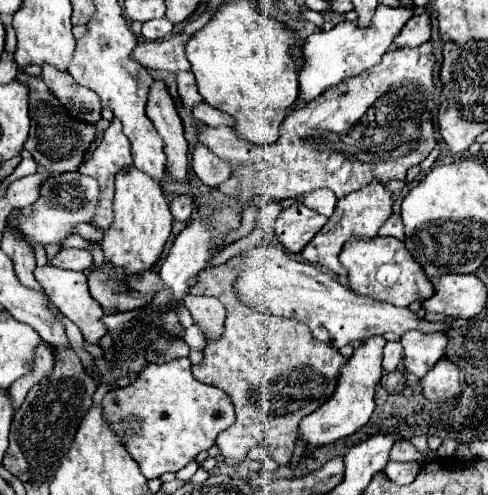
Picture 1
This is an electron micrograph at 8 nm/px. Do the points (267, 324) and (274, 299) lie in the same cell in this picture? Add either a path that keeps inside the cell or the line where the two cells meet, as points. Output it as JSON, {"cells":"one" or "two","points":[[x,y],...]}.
{"cells":"two","points":[[242,256],[243,270],[236,284],[239,299],[248,306],[261,310],[263,313],[299,320],[303,325],[308,326],[314,338],[319,341]]}

